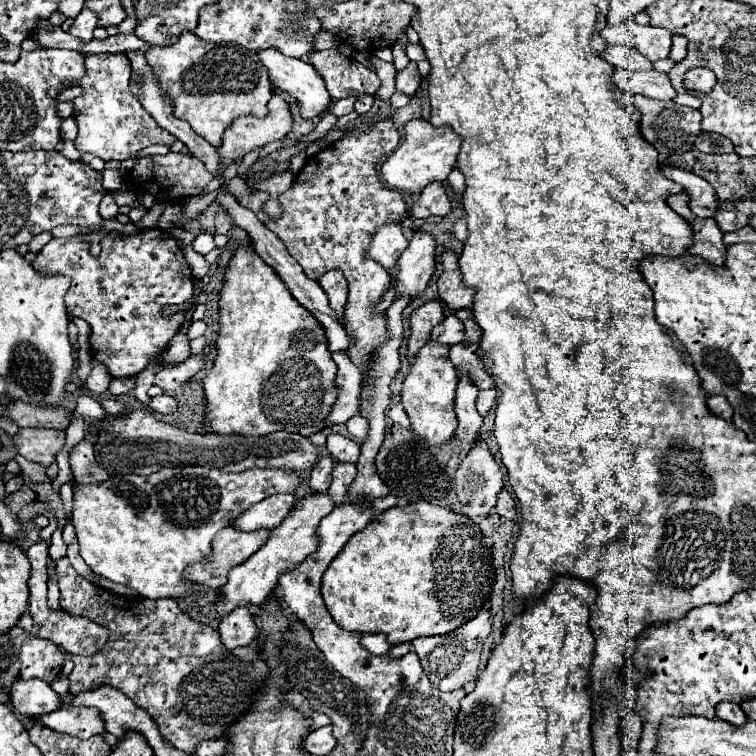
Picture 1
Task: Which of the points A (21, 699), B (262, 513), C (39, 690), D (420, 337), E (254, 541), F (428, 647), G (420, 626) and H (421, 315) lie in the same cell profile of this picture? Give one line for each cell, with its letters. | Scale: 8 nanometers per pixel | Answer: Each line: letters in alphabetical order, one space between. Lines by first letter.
A C
B
D H
E
F
G

